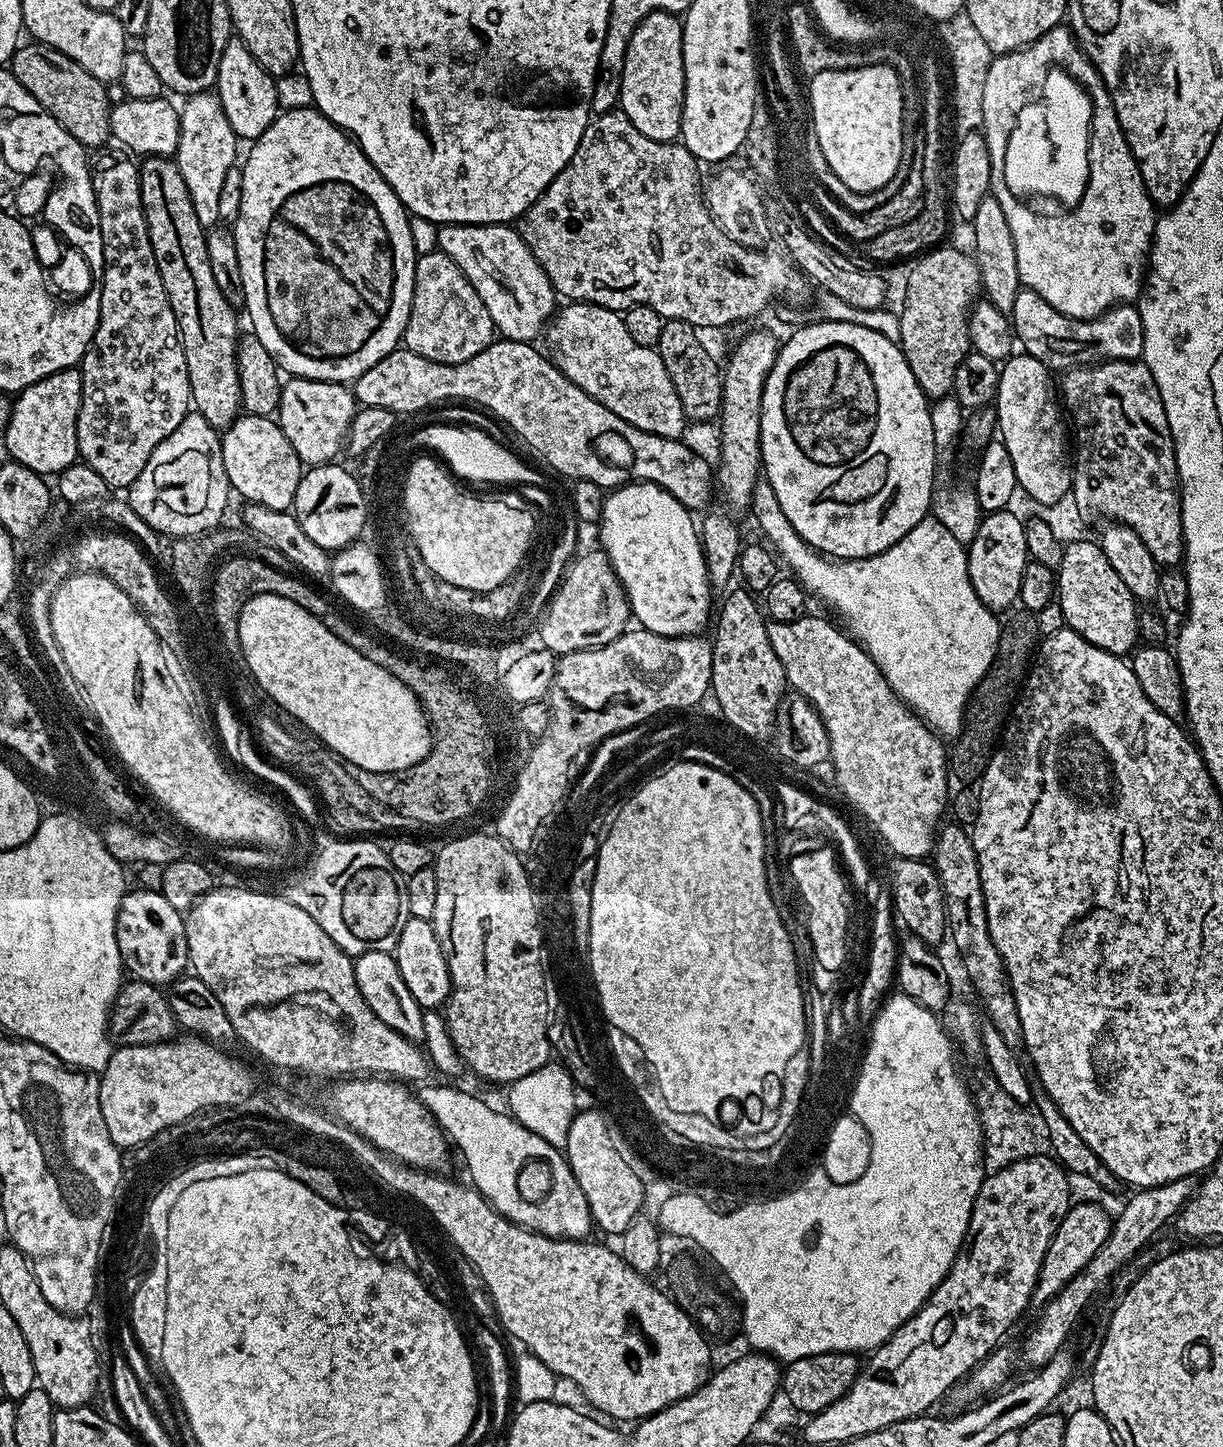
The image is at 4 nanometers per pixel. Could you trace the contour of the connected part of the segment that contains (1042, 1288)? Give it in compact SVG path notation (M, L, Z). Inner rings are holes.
M1073 1203L1068 1209L1066 1218L1062 1218L1062 1222L1046 1250L1044 1265L1040 1271L1036 1288L1032 1292L1033 1301L1053 1300L1058 1294L1058 1290L1062 1290L1062 1286L1066 1286L1066 1282L1070 1282L1070 1278L1074 1278L1074 1274L1078 1274L1082 1270L1082 1266L1086 1266L1086 1262L1090 1262L1090 1258L1094 1258L1094 1254L1098 1254L1098 1250L1102 1250L1102 1242L1106 1242L1111 1229L1110 1216L1107 1216L1098 1205Z

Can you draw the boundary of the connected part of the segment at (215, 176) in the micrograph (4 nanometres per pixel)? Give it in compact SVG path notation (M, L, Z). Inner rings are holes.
M196 93L189 97L180 110L179 148L175 162L179 166L182 178L194 205L194 214L205 230L214 228L220 221L219 199L226 174L235 165L236 144L238 138L226 121L225 111L215 93Z

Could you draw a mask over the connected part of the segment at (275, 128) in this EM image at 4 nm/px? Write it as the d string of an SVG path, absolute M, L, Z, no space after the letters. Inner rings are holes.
M315 107L289 108L281 111L273 124L251 145L248 157L242 163L242 200L238 204L235 217L234 235L238 246L238 266L242 266L242 290L244 308L248 320L252 323L251 335L266 346L266 350L276 359L277 365L289 377L302 380L331 380L333 384L355 382L370 366L374 366L386 354L395 352L401 343L406 322L410 318L410 306L414 298L414 274L416 273L416 240L412 237L412 228L408 225L410 213L404 203L394 194L394 190L378 174L378 170L366 158L366 154L349 136Z

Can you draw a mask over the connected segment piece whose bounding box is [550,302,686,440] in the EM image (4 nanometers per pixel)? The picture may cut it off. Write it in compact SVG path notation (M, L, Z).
M572 302L566 307L550 324L556 343L554 363L565 378L602 402L606 410L614 410L630 426L671 440L681 439L686 427L682 402L674 382L670 382L670 374L666 374L666 366L662 366L660 353L655 348L638 346L630 338L619 311L583 302Z

